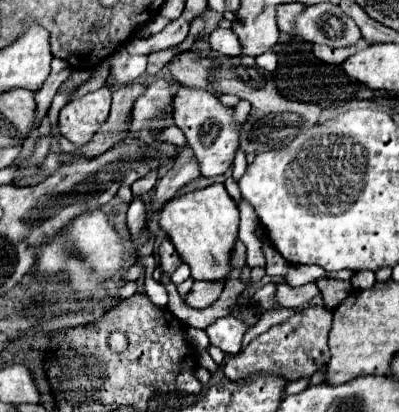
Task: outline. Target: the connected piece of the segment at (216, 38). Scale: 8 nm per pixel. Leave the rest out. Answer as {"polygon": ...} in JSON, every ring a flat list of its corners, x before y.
{"polygon":[[215,28,215,30,209,34,209,44,211,44,213,50,223,52,223,54,227,54,227,56,237,56,237,54,241,52,239,40,237,40,237,36,233,34,233,30]]}

